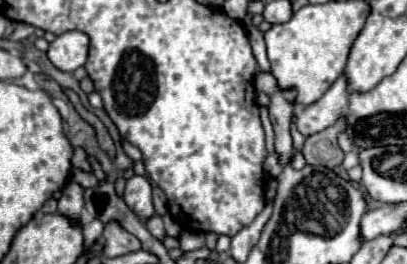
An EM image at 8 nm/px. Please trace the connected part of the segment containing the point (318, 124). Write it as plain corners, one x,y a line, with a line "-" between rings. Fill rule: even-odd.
340,76
318,102
296,110
296,128
304,136
322,132
344,114
346,104
348,104
346,78

